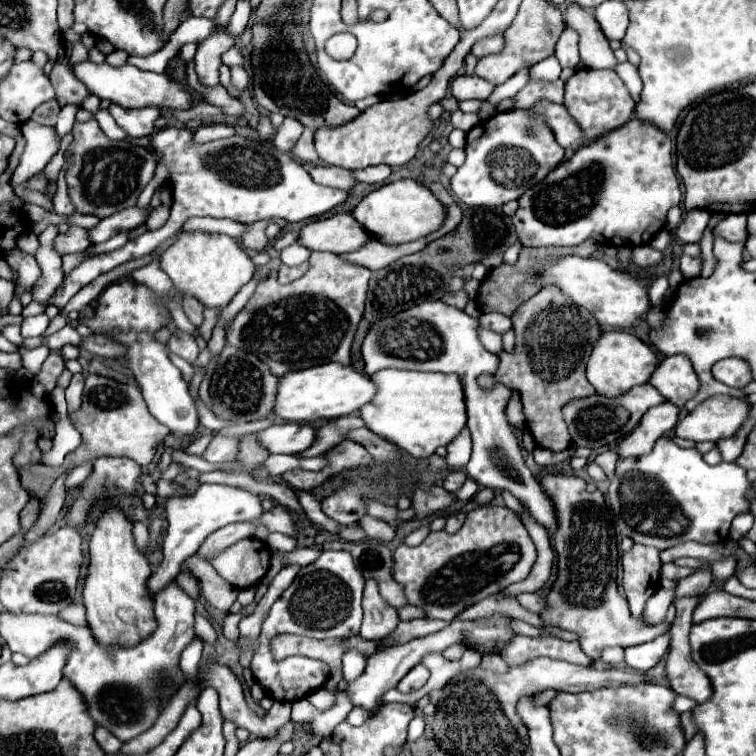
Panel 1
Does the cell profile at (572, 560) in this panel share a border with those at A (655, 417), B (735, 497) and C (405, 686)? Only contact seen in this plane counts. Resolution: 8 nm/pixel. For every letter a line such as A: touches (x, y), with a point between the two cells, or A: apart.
A: apart
B: touches (611, 514)
C: apart

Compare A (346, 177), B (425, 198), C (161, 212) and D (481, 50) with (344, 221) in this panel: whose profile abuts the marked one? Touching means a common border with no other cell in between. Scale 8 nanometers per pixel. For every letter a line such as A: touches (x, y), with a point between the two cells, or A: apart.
A: apart
B: touches (361, 225)
C: apart
D: apart

